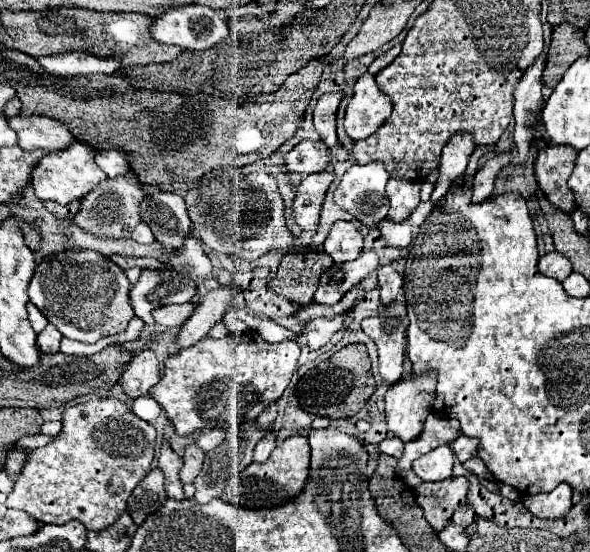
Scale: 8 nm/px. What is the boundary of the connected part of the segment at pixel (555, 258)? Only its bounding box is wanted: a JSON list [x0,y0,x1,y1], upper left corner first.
[539,251,571,281]

